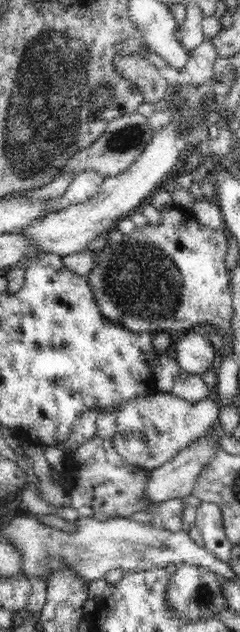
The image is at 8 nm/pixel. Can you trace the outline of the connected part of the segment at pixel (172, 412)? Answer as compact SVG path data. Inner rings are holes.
M157 389L154 390L156 392L153 394L144 394L142 397L128 400L119 405L116 430L112 438L112 444L114 444L118 455L122 456L126 462L136 464L136 466L148 471L152 471L163 463L170 461L183 447L205 434L217 421L218 415L218 405L212 399L204 398L196 403L188 403L188 401L178 398L172 391L161 392Z

